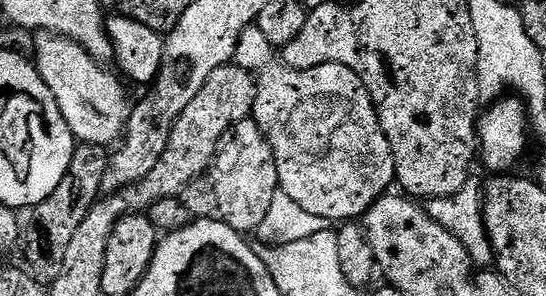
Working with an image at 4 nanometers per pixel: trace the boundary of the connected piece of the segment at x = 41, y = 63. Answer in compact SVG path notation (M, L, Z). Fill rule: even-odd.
M40 33L35 36L36 55L34 62L46 89L54 93L58 109L70 125L72 135L80 143L89 143L107 148L108 143L115 144L123 136L128 126L130 102L124 92L125 84L119 78L104 72L105 68L82 45L64 39L61 35Z

